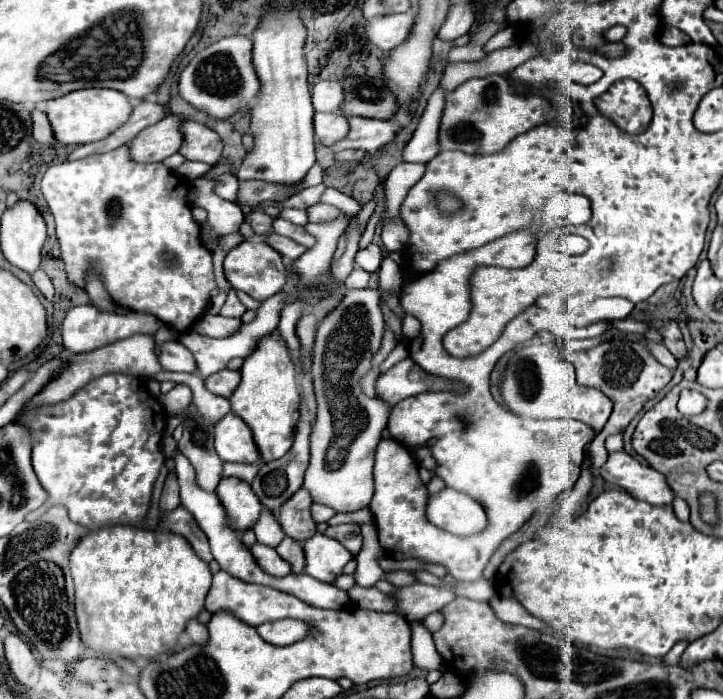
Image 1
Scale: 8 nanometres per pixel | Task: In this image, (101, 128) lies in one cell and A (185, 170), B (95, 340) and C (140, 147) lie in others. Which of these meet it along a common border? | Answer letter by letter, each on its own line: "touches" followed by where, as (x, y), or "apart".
A: apart
B: apart
C: apart

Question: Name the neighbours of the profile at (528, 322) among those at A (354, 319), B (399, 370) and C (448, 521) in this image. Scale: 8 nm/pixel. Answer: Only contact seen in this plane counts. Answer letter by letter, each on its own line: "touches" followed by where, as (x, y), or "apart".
A: touches (373, 474)
B: touches (429, 373)
C: touches (448, 531)

